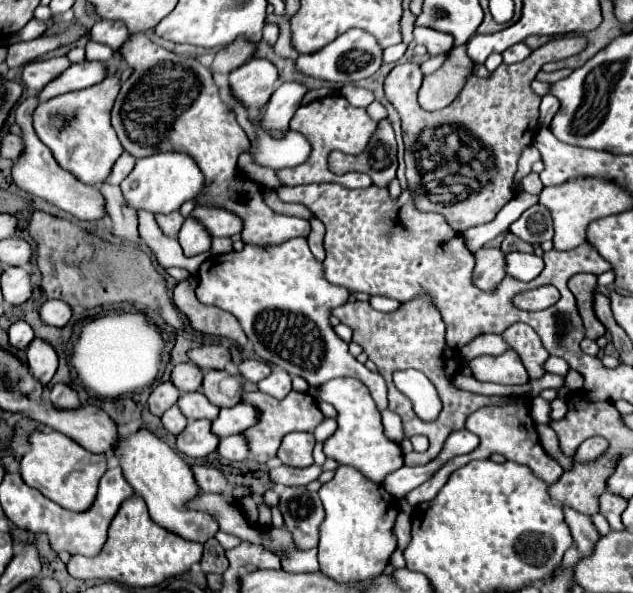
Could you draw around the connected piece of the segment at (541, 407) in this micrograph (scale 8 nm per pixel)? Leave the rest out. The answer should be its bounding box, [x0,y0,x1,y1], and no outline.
[530,397,552,423]

